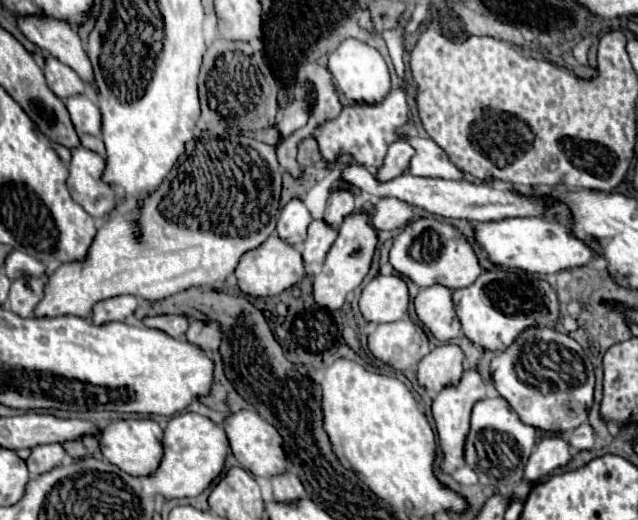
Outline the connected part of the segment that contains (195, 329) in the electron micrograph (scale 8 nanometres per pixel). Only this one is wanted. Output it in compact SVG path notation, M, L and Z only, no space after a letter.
M193 321L189 325L189 329L187 329L187 341L199 345L207 353L219 349L219 343L221 343L219 323L199 323L199 321Z

